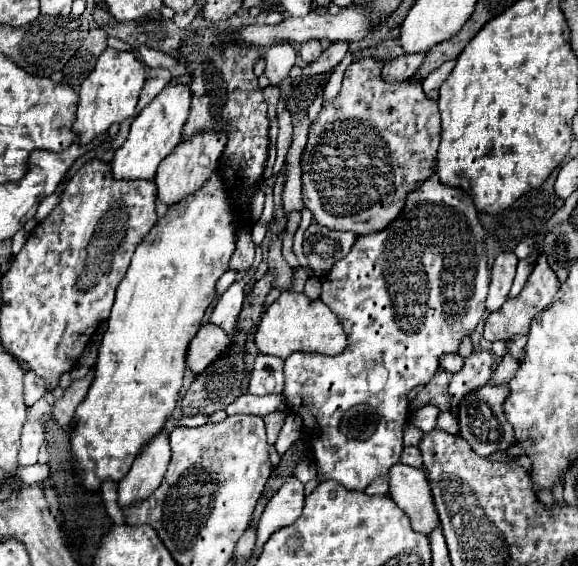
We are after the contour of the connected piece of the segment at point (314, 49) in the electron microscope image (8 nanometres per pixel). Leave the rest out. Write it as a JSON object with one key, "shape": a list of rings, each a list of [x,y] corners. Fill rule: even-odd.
{"shape":[[[306,41],[300,45],[298,53],[306,63],[312,63],[322,55],[322,45],[320,45],[320,41]]]}

